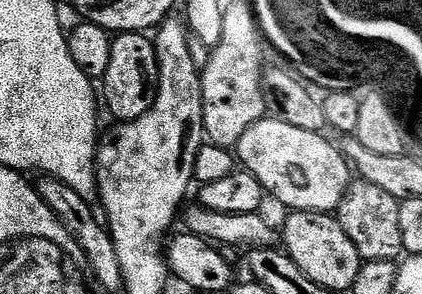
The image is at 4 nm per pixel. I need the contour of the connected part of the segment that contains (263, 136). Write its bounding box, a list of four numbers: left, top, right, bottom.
[237,119,353,213]

